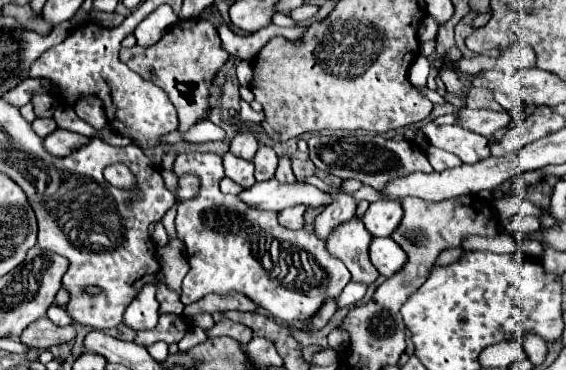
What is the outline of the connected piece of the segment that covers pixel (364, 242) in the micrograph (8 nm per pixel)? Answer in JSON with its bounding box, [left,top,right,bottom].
[326,218,380,284]

